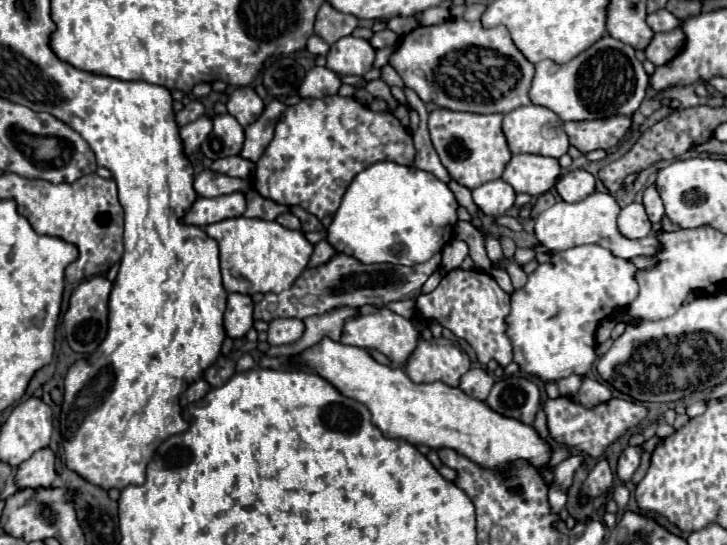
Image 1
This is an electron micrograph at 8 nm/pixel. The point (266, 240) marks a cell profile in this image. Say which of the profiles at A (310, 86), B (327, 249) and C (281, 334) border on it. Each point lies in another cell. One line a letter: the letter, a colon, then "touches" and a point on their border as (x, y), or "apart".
A: apart
B: touches (310, 255)
C: apart

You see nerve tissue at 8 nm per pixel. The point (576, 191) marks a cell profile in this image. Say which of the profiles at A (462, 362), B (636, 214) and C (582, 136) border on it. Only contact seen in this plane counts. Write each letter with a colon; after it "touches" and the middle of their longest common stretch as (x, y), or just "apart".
A: apart
B: apart
C: apart

